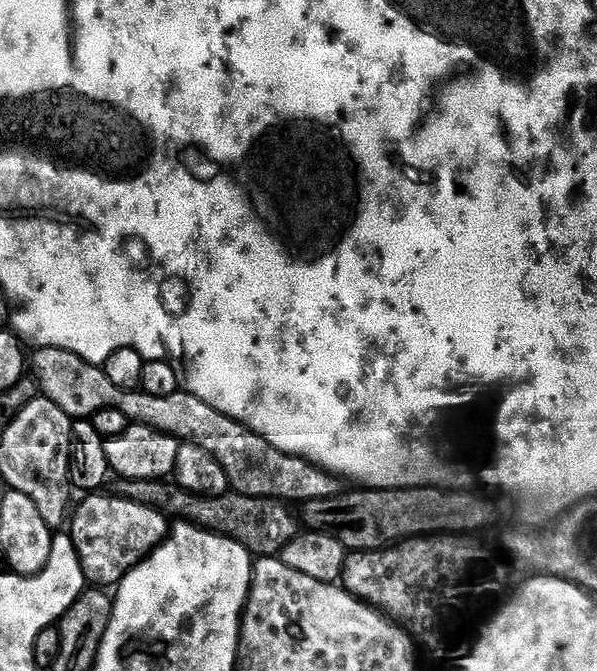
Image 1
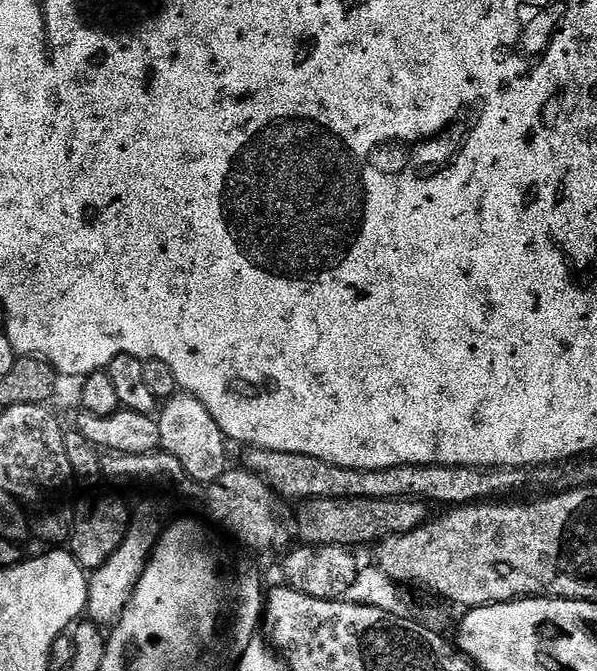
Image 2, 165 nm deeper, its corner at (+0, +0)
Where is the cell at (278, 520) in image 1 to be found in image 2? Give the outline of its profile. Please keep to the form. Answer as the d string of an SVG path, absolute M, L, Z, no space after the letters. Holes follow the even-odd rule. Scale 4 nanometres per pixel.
M334 498L309 500L301 503L296 512L295 535L301 536L305 545L354 544L375 545L391 536L405 536L429 523L430 504L426 500L410 498Z

